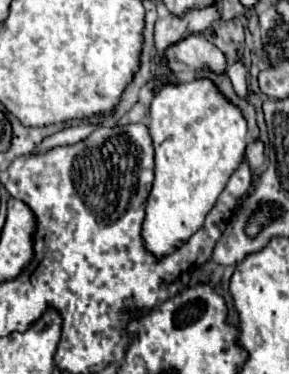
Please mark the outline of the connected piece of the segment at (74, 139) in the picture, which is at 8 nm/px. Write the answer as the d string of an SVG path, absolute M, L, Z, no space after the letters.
M82 123L78 127L66 127L50 137L46 137L40 145L38 145L38 151L46 151L46 149L52 149L52 147L58 147L58 145L72 145L72 143L78 143L82 139L86 139L90 133L94 131L94 125L90 123Z

